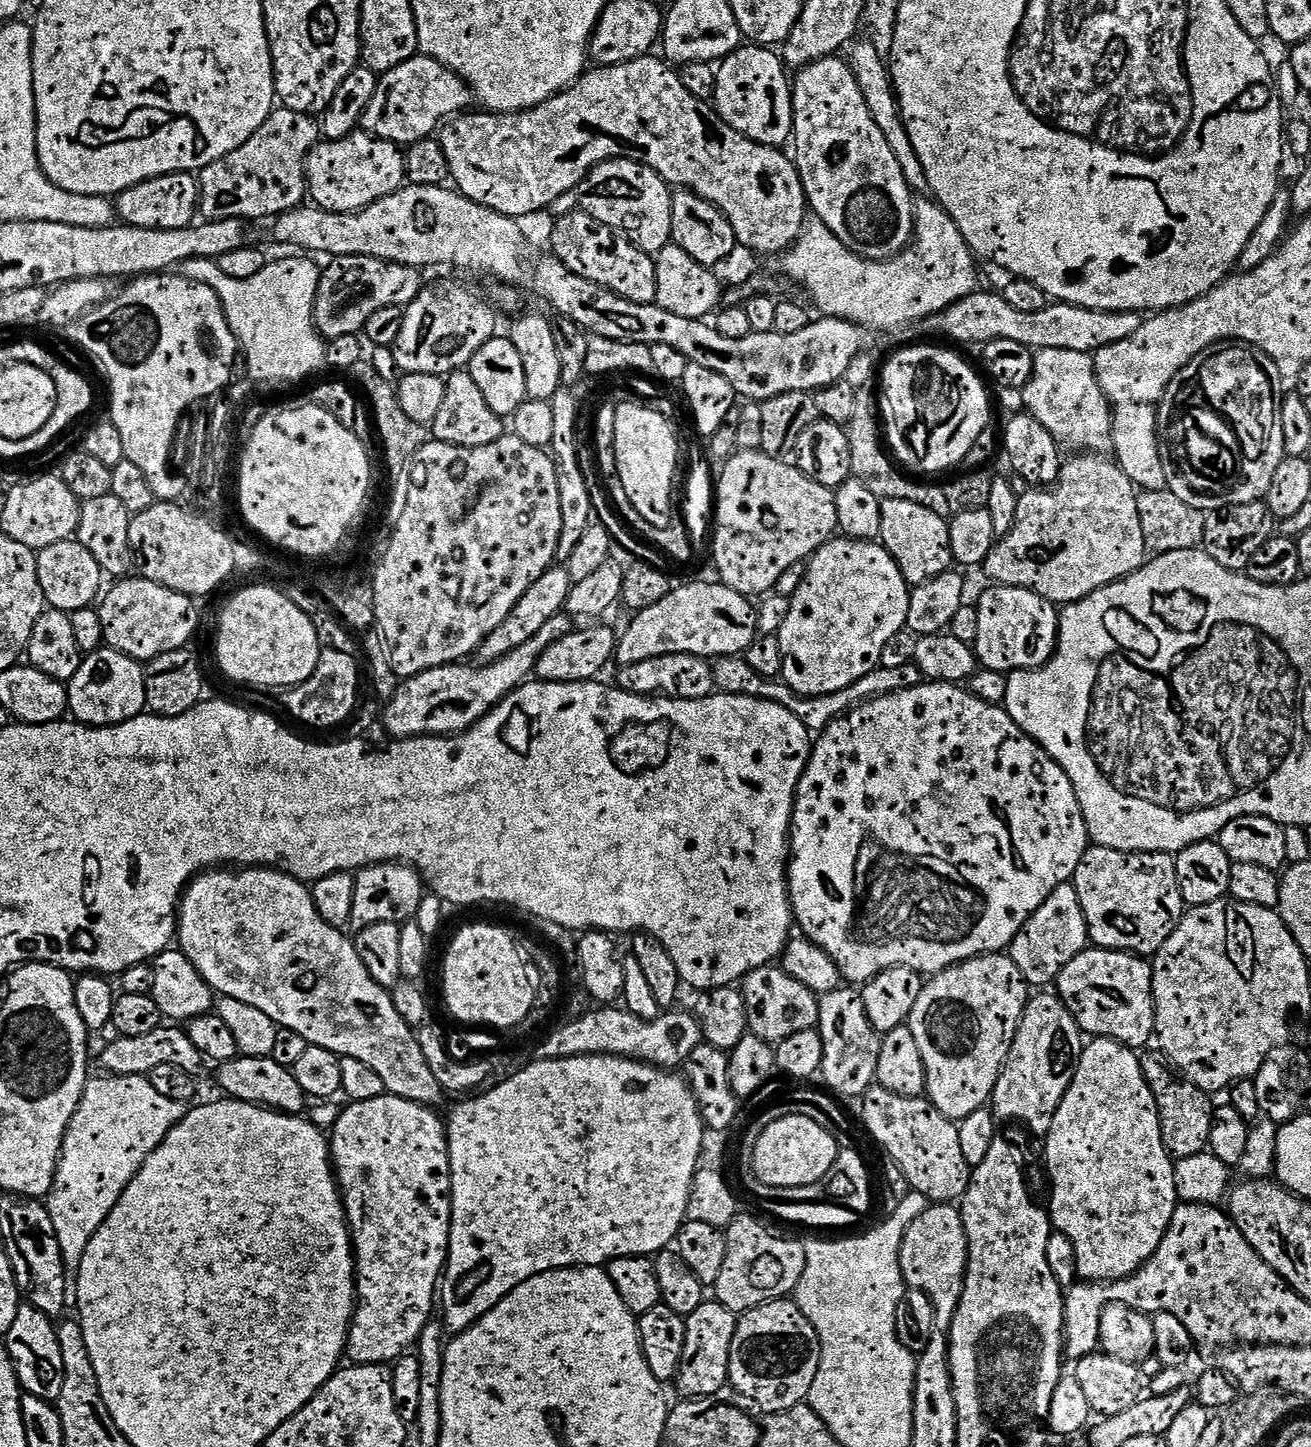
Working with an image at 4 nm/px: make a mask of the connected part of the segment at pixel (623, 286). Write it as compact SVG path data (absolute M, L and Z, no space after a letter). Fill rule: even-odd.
M573 210L552 228L551 255L560 261L578 278L597 284L599 288L613 292L634 304L656 303L656 261L649 253L629 244L611 228L599 224L585 212Z

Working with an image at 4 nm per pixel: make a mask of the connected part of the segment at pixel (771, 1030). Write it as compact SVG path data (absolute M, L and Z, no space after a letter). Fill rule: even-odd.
M760 970L749 972L742 984L742 993L744 998L745 1014L747 1016L747 1031L765 1043L776 1046L781 1040L790 1038L794 1033L799 1032L813 1019L813 1009L817 1007L817 997L812 997L811 987L801 987L791 975L785 974L783 971L768 972L772 970Z

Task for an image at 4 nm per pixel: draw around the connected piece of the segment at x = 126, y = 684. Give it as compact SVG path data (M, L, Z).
M100 646L89 656L87 653L78 666L78 674L67 681L66 687L68 712L90 728L111 728L113 724L132 720L145 711L148 703L145 665L107 646Z

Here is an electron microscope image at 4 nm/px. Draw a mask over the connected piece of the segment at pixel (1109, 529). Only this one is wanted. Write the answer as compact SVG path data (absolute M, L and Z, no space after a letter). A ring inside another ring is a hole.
M1076 454L1071 457L1073 460L1063 465L1060 469L1058 482L1051 485L1047 490L1028 490L1028 493L1021 495L1017 502L1016 520L1012 529L1003 539L997 539L992 546L992 552L984 559L982 572L989 576L991 583L996 586L1006 588L1025 588L1039 597L1046 598L1051 604L1063 606L1065 604L1076 604L1080 600L1085 600L1087 596L1093 596L1100 588L1108 584L1113 584L1115 580L1125 580L1133 572L1144 567L1146 563L1146 549L1144 539L1140 533L1140 523L1136 513L1137 489L1126 478L1126 474L1115 463L1107 464L1104 458L1097 458L1092 454Z

